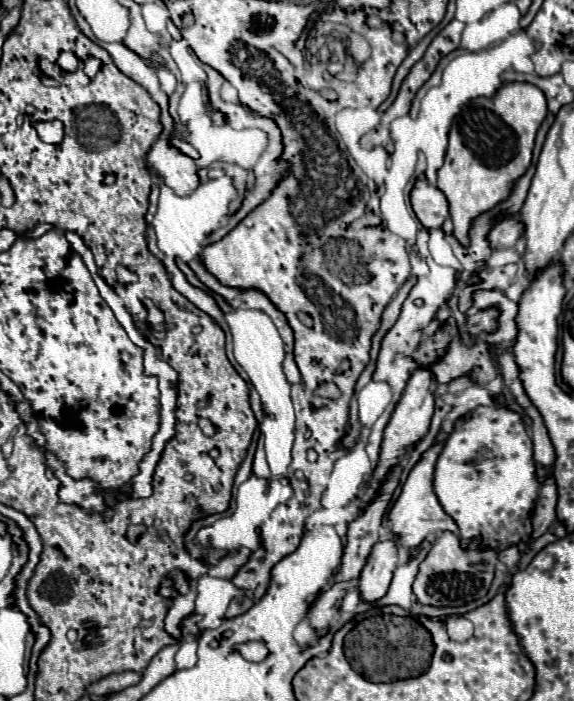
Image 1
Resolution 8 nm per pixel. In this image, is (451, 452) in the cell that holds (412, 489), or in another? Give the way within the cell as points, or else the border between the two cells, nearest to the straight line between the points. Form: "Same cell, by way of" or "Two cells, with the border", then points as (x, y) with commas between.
Two cells, with the border (441, 444), (442, 448), (434, 467), (433, 490), (443, 510), (458, 526), (457, 534)

